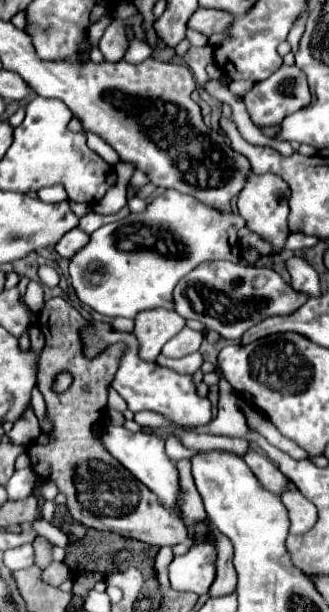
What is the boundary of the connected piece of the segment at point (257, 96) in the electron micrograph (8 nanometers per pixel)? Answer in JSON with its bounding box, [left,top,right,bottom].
[243,64,311,126]

